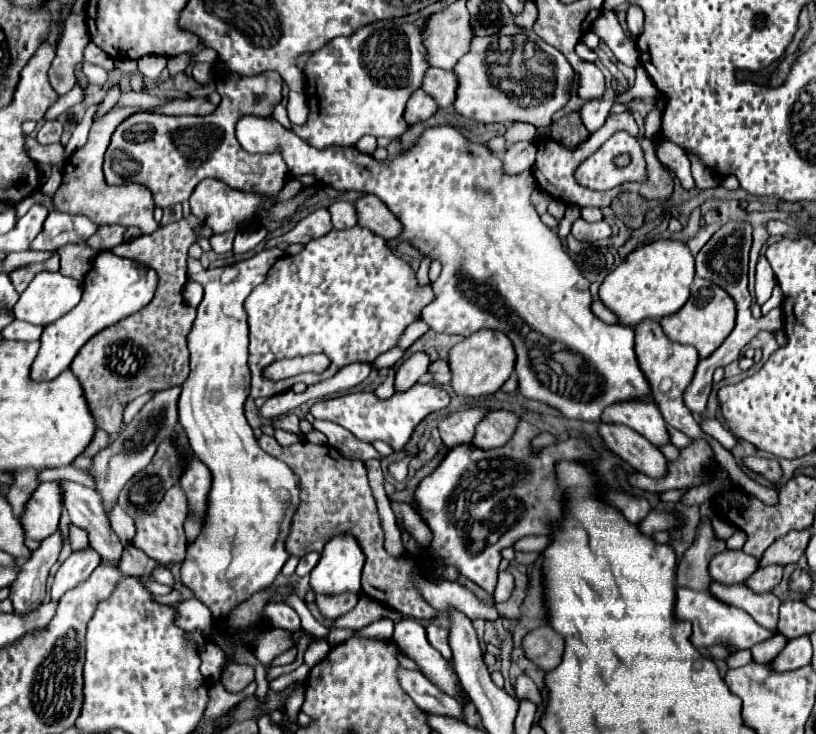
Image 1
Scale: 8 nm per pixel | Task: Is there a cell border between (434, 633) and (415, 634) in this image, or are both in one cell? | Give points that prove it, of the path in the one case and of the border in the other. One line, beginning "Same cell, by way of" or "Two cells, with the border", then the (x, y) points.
Two cells, with the border (425, 628), (429, 644), (431, 644), (431, 646), (433, 646), (435, 650), (438, 650), (447, 660), (452, 661)

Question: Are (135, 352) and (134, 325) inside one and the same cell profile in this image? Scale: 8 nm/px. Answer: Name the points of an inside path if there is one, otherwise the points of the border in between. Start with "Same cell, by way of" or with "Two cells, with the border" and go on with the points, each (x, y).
Same cell, by way of (135, 337)

